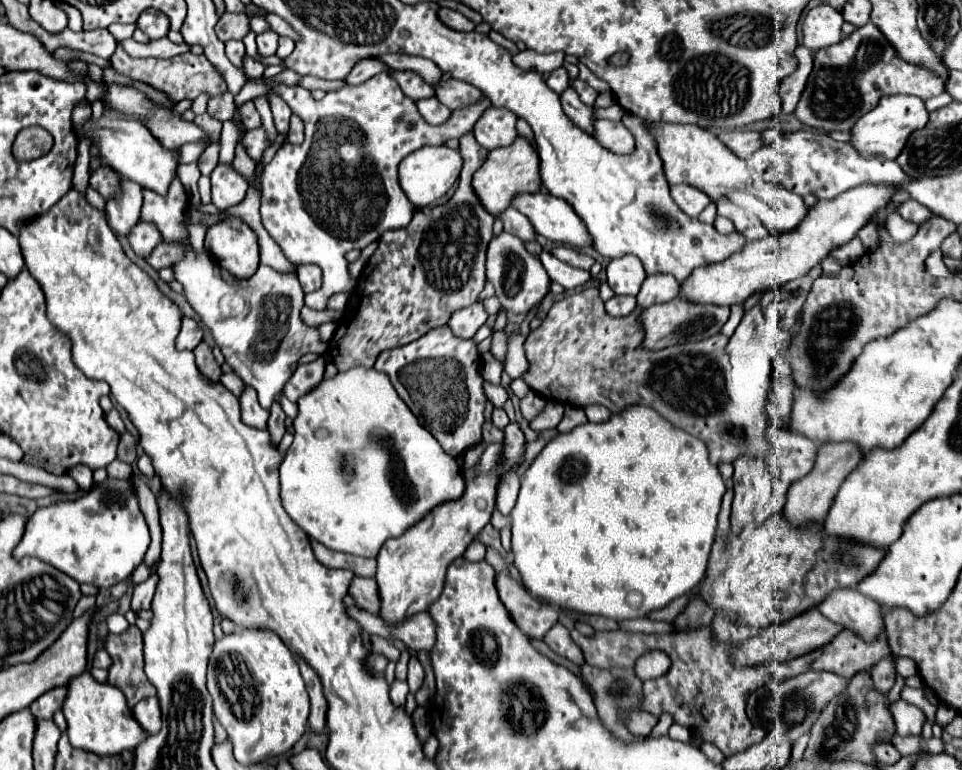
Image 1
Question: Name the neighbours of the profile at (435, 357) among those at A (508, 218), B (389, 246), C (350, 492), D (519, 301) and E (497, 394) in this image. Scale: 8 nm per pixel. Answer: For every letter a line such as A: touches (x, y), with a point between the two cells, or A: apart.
A: apart
B: touches (408, 343)
C: touches (414, 414)
D: apart
E: touches (484, 391)

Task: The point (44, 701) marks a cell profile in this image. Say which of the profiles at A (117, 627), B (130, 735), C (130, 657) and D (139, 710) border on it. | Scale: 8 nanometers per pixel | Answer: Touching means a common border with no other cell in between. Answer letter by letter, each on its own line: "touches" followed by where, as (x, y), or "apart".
A: apart
B: touches (64, 697)
C: apart
D: apart

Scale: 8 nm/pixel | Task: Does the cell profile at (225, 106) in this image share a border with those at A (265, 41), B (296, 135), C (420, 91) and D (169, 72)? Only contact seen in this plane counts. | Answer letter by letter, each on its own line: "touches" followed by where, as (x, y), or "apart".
A: apart
B: apart
C: touches (234, 106)
D: touches (219, 94)

